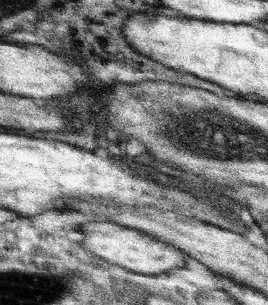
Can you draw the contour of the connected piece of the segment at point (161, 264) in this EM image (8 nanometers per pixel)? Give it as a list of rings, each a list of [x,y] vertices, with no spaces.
[[[92,219],[80,227],[84,239],[82,245],[92,251],[94,255],[104,258],[105,261],[118,264],[128,270],[136,270],[142,274],[162,274],[174,268],[182,268],[186,264],[188,257],[183,250],[154,237],[150,237],[145,232],[113,223],[112,221]]]

